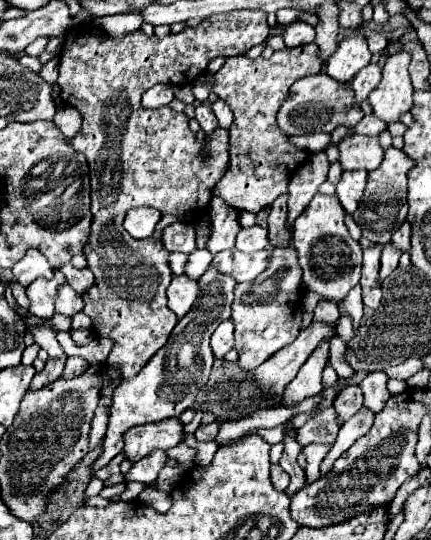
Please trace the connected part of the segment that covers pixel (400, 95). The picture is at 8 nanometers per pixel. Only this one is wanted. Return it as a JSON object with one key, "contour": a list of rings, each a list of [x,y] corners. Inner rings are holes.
{"contour":[[[399,51],[389,55],[383,67],[383,79],[375,91],[369,95],[373,115],[383,123],[395,123],[403,113],[409,113],[413,107],[413,85],[407,73],[409,53]]]}

